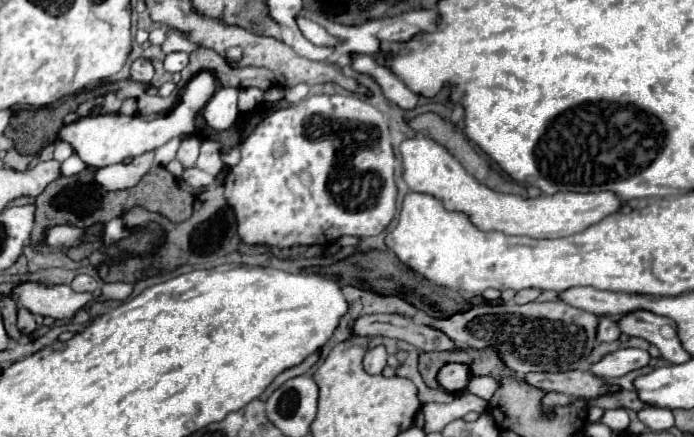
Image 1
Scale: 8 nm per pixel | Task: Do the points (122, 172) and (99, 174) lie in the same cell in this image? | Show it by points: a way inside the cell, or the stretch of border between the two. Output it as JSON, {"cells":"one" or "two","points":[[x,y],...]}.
{"cells":"one","points":[[111,174]]}

